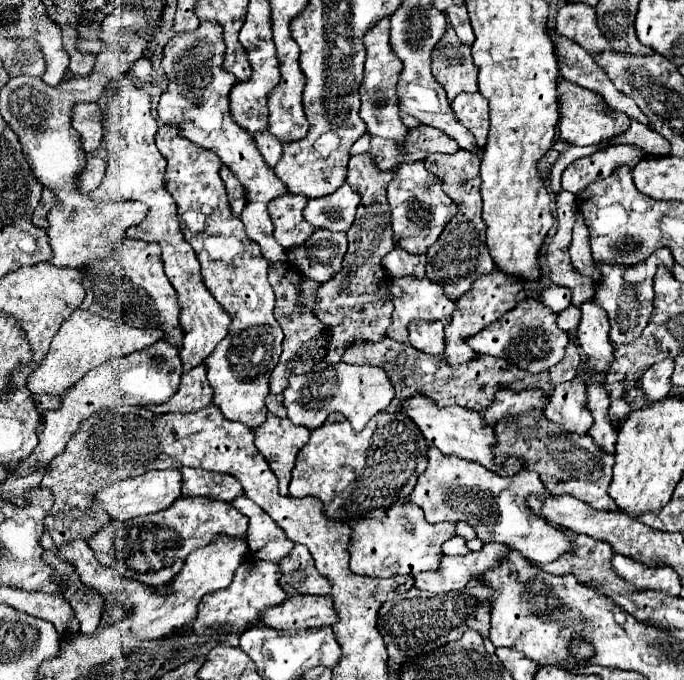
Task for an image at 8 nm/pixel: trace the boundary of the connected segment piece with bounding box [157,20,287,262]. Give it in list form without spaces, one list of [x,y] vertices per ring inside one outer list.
[[[205,20],[193,32],[175,34],[163,48],[161,66],[167,74],[169,86],[161,94],[161,102],[157,106],[159,120],[163,124],[179,126],[181,136],[195,142],[197,146],[215,152],[223,160],[223,164],[237,176],[237,180],[247,190],[247,206],[241,214],[247,236],[261,246],[261,252],[269,262],[285,260],[285,248],[281,248],[281,244],[277,244],[277,240],[273,238],[273,222],[269,218],[267,204],[275,196],[283,194],[287,188],[275,176],[273,168],[263,160],[253,136],[245,128],[241,128],[231,116],[229,92],[235,86],[237,78],[223,68],[223,56],[223,28],[217,22]]]

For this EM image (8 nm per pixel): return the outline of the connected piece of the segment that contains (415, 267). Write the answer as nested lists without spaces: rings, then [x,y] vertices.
[[[395,248],[383,258],[383,266],[391,278],[401,276],[415,276],[425,278],[425,256],[413,256],[407,252],[401,252],[401,248]]]

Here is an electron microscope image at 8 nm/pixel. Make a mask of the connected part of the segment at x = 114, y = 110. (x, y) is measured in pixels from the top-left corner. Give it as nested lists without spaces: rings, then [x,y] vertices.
[[[123,76],[117,80],[117,90],[109,98],[107,110],[107,174],[99,186],[99,190],[91,192],[95,202],[111,200],[111,202],[127,202],[127,200],[141,200],[149,206],[149,212],[141,224],[129,228],[125,236],[129,240],[147,240],[161,246],[165,274],[171,280],[173,288],[179,294],[181,304],[181,326],[185,330],[183,336],[183,350],[181,360],[185,366],[199,366],[203,360],[213,352],[213,348],[227,336],[231,318],[207,290],[201,278],[201,266],[195,260],[193,248],[185,242],[181,234],[181,224],[177,218],[177,208],[173,204],[173,196],[163,186],[165,164],[167,160],[155,146],[155,132],[157,120],[151,116],[151,102],[143,88],[135,88],[131,78]]]

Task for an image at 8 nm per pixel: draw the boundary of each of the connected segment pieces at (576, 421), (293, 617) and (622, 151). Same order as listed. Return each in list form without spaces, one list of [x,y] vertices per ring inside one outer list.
[[[579,370],[571,382],[557,384],[553,400],[547,404],[547,418],[561,424],[569,432],[587,434],[593,424],[591,412],[585,408],[585,372]]]
[[[293,596],[283,604],[261,612],[261,624],[277,630],[307,630],[333,626],[337,614],[329,596]]]
[[[617,144],[617,146],[609,146],[607,150],[595,152],[591,156],[579,158],[565,168],[563,190],[579,194],[591,182],[607,178],[621,164],[627,164],[633,168],[643,156],[645,156],[645,152],[641,152],[639,148]]]

